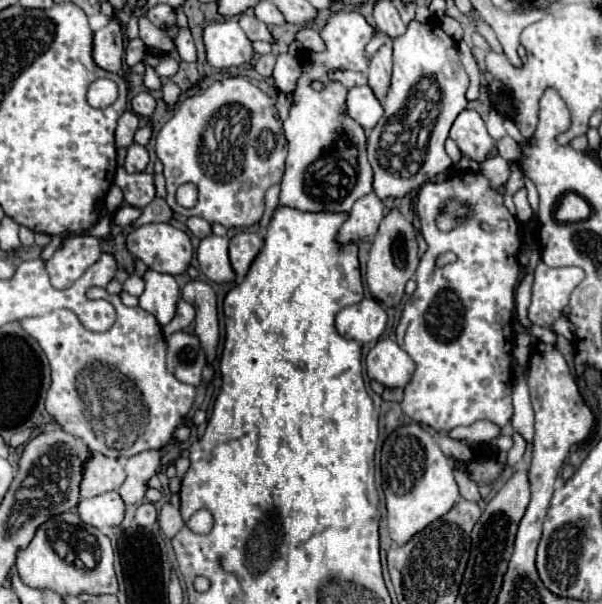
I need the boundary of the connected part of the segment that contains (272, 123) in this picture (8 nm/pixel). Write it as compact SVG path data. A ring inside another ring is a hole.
M225 77L225 79L221 79L221 81L215 81L209 89L205 89L203 93L199 93L199 95L191 95L191 97L185 97L183 99L183 103L179 101L179 105L177 105L177 109L175 109L175 115L163 125L163 129L159 131L159 135L157 135L157 157L159 157L159 161L165 165L165 181L167 181L167 203L169 203L169 207L175 211L175 213L181 213L181 215L185 215L185 217L201 217L201 219L205 219L205 221L209 221L209 223L221 223L221 225L225 225L225 227L251 227L251 225L255 225L261 217L263 217L263 211L265 211L265 191L271 187L271 185L275 185L275 183L279 183L281 181L281 177L283 177L283 169L285 169L285 135L281 135L281 119L279 119L279 115L277 115L277 111L275 111L275 101L267 95L267 93L263 93L259 87L255 87L249 79L245 79L245 77ZM183 183L193 183L193 185L197 185L197 191L199 191L199 199L197 199L197 205L193 207L193 209L183 209L181 205L177 205L177 201L175 201L175 189L179 187L179 185L183 185Z

